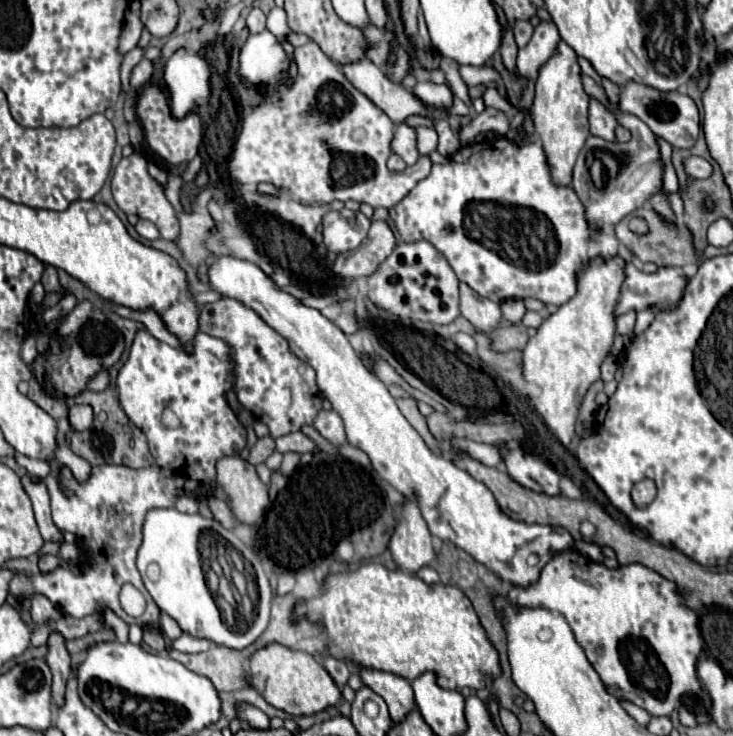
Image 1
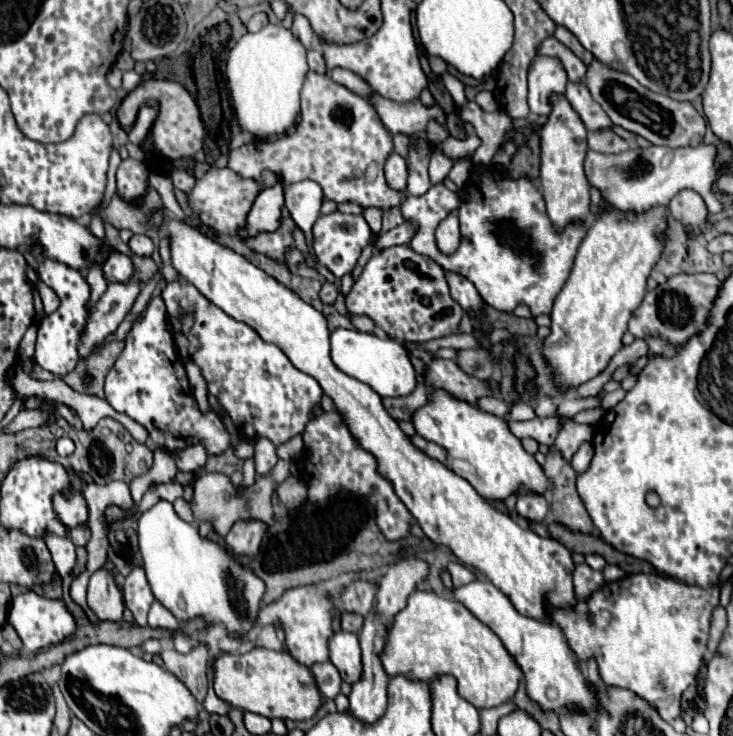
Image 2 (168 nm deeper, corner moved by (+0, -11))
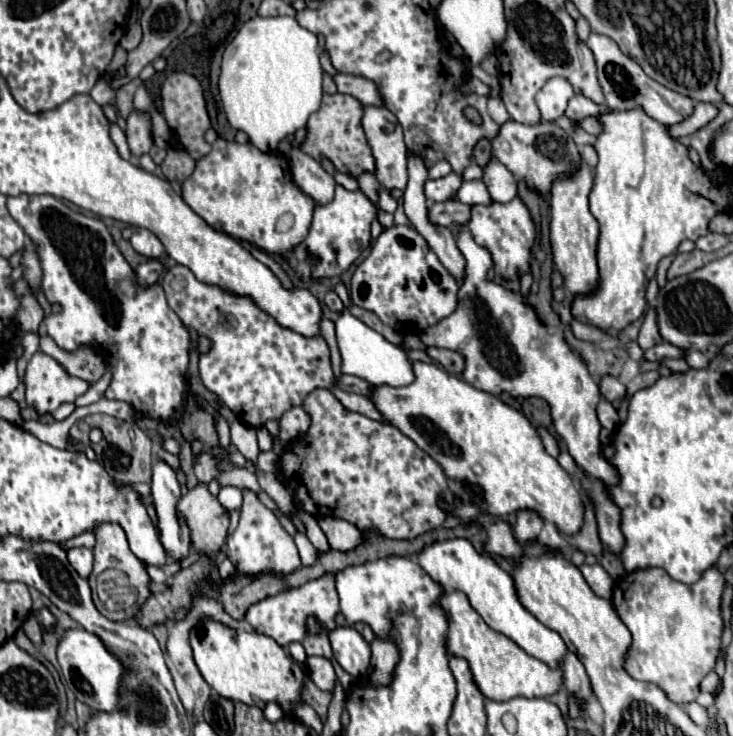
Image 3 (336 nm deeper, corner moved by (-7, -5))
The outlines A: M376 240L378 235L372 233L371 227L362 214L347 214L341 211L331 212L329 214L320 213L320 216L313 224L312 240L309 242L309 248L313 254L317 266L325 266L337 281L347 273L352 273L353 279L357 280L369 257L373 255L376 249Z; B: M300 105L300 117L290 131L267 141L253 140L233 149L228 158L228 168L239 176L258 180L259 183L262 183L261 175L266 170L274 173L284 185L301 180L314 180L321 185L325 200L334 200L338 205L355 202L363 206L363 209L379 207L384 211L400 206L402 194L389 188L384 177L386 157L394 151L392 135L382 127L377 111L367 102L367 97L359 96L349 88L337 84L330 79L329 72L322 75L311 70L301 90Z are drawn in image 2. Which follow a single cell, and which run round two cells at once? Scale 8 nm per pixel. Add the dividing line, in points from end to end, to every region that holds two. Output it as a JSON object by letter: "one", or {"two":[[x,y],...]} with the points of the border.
{"A":{"two":[[372,233],[370,240],[362,248],[352,272]]},"B":"one"}

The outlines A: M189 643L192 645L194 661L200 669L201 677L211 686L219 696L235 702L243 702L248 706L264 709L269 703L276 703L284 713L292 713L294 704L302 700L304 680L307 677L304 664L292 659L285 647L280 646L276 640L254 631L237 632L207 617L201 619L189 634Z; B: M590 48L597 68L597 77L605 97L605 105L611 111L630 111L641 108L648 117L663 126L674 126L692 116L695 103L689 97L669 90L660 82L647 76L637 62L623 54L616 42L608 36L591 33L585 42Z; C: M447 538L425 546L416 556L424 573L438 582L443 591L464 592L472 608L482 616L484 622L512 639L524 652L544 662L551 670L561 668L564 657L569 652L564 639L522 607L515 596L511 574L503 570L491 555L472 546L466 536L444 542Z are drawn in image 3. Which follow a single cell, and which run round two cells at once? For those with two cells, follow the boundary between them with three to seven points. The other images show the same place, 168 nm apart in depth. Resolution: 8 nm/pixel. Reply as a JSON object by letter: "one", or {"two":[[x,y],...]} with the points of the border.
{"A":"one","B":"one","C":"one"}

